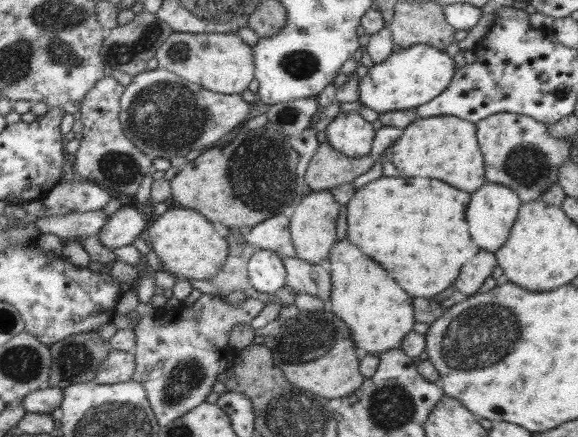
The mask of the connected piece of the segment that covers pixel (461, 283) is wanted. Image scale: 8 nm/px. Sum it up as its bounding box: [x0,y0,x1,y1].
[454,251,496,296]

